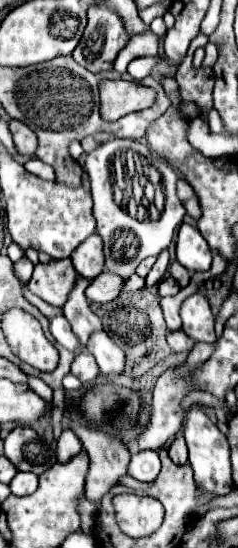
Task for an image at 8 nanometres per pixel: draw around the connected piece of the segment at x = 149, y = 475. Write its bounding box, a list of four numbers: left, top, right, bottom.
[127,451,161,483]

